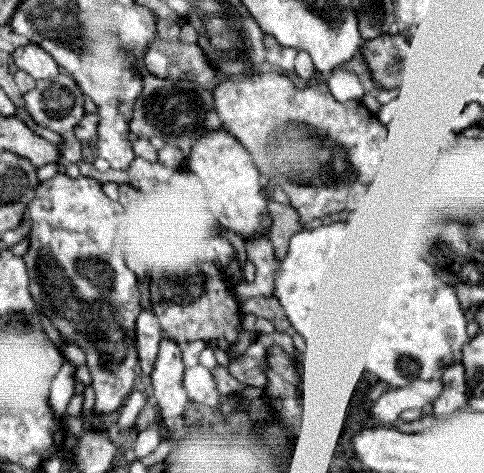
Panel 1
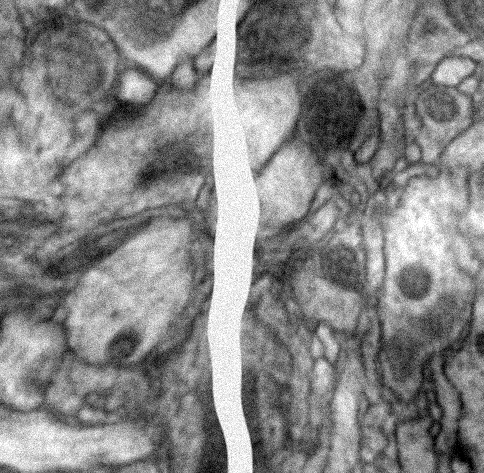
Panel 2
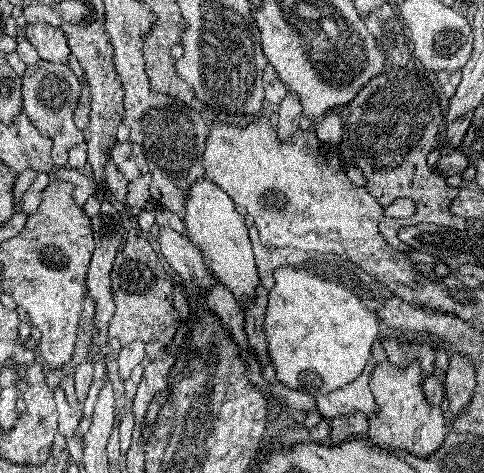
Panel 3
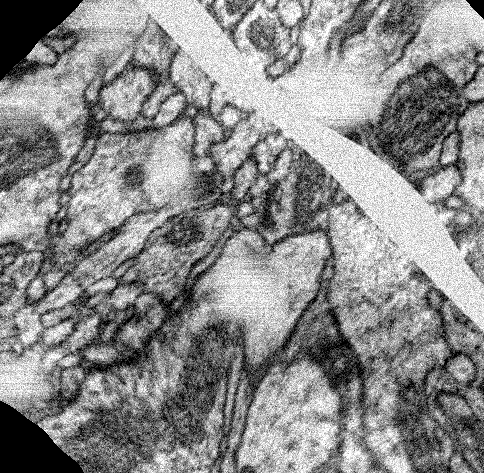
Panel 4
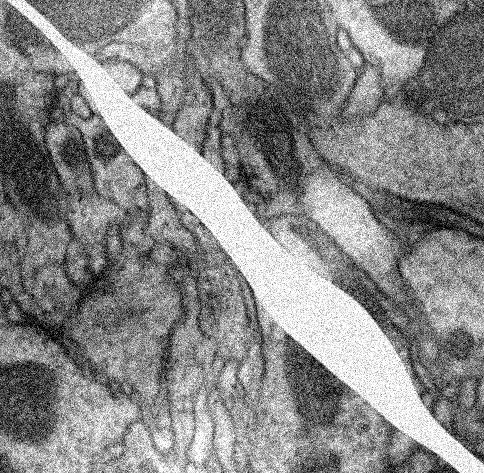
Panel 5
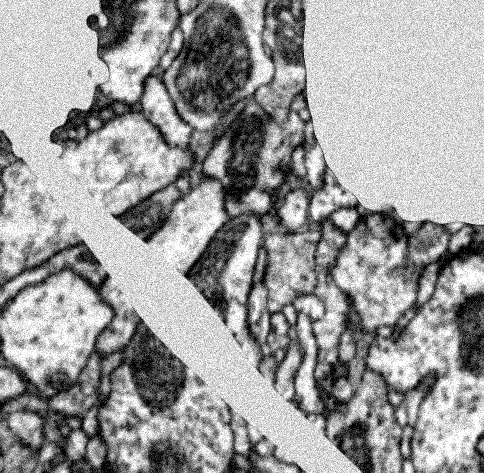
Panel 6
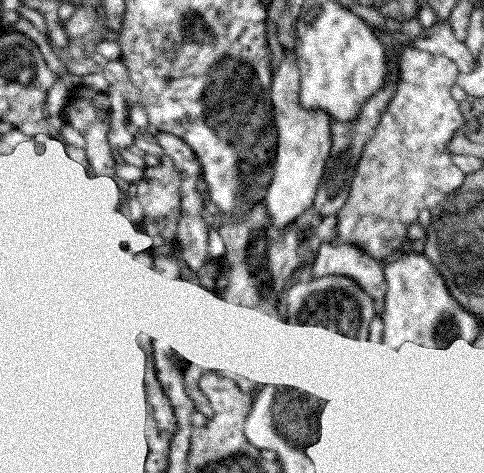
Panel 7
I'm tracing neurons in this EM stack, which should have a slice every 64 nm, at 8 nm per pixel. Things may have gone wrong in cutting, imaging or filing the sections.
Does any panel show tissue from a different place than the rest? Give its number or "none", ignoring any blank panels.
none

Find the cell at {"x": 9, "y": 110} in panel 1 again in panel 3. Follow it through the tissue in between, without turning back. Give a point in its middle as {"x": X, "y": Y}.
{"x": 4, "y": 86}

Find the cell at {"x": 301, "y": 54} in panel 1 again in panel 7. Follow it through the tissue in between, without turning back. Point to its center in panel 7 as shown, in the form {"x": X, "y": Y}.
{"x": 343, "y": 258}

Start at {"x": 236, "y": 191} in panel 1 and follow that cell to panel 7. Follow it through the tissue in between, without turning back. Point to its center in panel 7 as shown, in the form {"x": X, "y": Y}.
{"x": 306, "y": 137}

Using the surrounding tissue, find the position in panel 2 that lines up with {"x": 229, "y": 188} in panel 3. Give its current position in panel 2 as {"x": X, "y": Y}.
{"x": 263, "y": 153}

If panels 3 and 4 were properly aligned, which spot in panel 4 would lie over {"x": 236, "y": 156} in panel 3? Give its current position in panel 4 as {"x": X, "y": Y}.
{"x": 360, "y": 221}

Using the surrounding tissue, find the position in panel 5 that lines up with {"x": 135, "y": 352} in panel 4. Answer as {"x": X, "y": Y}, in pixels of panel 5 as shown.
{"x": 262, "y": 413}

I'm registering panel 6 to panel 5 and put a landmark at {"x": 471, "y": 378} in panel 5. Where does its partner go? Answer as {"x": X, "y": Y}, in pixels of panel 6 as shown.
{"x": 49, "y": 411}

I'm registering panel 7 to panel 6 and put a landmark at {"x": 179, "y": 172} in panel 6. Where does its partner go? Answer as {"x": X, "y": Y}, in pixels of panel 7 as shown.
{"x": 325, "y": 229}

